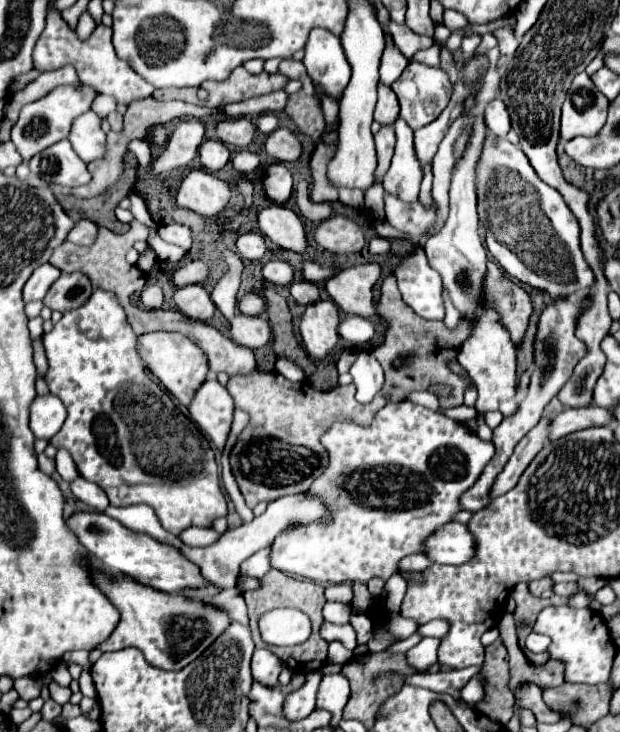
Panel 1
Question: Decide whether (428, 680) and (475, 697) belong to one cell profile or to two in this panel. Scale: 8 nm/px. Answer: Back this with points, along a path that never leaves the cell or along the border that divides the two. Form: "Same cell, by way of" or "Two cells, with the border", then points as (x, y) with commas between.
Two cells, with the border (462, 700), (461, 689), (463, 689), (463, 687), (476, 674), (479, 675)

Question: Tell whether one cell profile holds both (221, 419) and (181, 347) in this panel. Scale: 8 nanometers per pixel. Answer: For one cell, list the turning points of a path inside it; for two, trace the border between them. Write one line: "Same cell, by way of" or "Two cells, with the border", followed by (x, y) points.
Two cells, with the border (188, 408), (195, 398), (195, 393), (203, 386), (203, 383), (205, 383), (211, 373)

